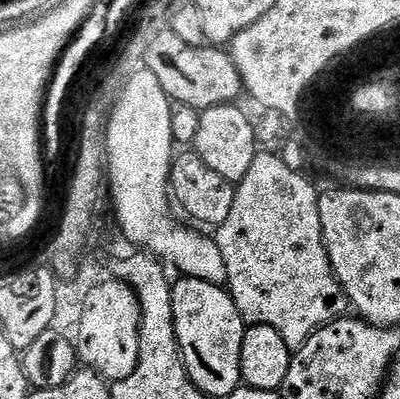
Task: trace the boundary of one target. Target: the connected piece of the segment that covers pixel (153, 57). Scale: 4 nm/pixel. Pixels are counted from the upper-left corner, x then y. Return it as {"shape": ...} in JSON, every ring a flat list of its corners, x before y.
{"shape":[[170,27,149,47,146,72,157,75,157,83,167,92,172,102,180,101,197,110,236,102,243,93,243,81,228,50,223,47,189,47]]}

